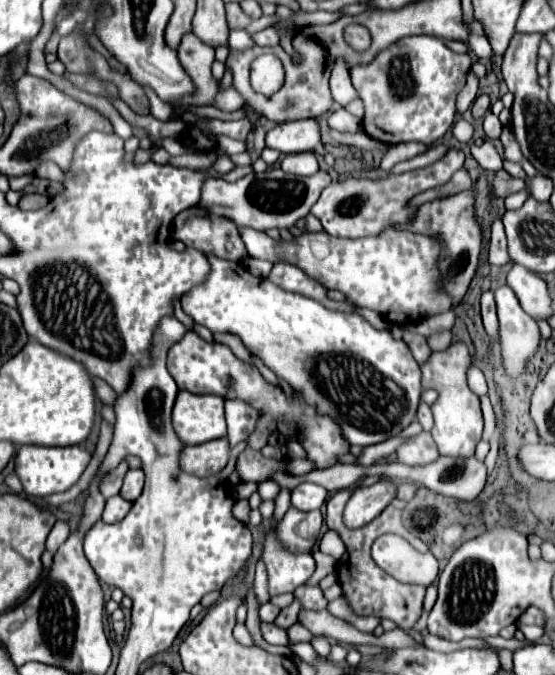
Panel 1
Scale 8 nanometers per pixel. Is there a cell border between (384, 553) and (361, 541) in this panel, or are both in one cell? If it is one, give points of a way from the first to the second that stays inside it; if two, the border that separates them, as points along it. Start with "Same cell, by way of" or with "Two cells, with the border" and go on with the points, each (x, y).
Two cells, with the border (388, 536), (380, 536), (375, 540), (371, 548), (372, 559), (380, 569), (389, 573), (389, 575), (395, 577), (401, 583), (417, 584), (426, 588)

